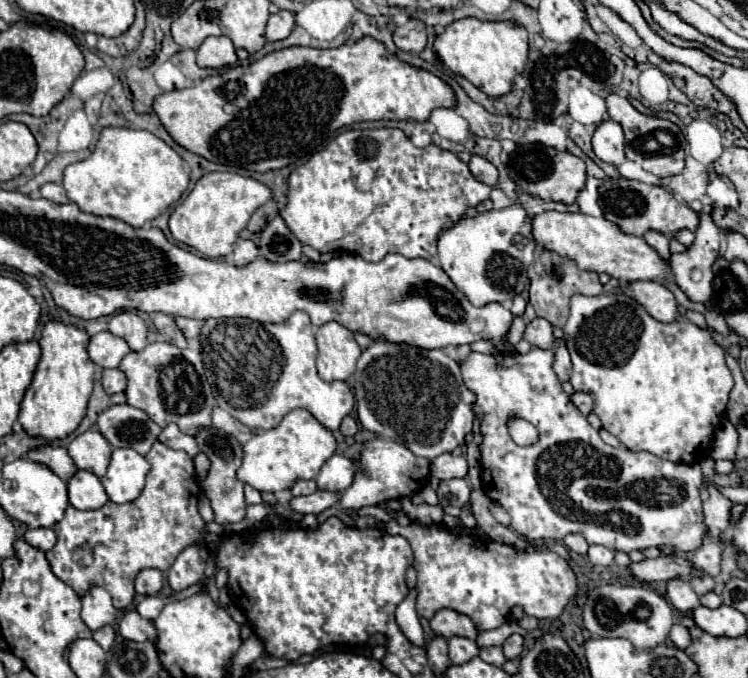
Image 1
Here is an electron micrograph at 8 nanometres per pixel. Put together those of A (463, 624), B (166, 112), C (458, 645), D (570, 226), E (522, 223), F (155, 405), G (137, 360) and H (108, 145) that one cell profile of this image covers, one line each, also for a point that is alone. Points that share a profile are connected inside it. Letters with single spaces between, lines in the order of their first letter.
A
B
C
D
E
F G
H

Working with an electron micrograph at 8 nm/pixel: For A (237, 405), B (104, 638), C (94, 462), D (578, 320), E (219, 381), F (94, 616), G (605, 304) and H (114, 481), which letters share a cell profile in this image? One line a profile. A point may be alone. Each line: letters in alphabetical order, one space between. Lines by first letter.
A E
B
C
D G
F
H

